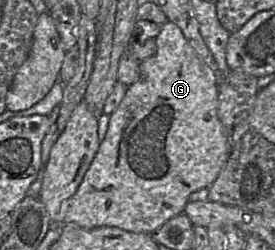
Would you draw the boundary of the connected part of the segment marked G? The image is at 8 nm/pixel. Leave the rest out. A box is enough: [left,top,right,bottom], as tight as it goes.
[63,19,232,234]

